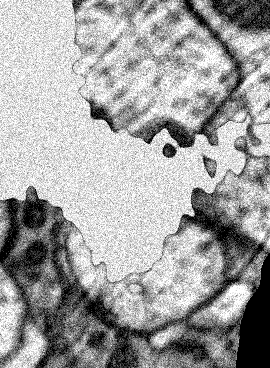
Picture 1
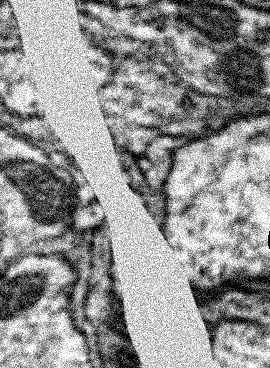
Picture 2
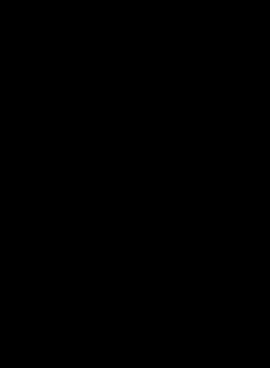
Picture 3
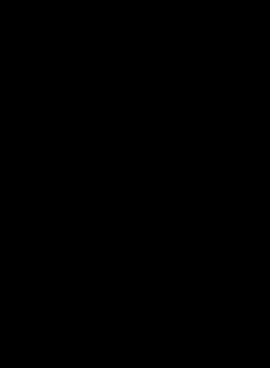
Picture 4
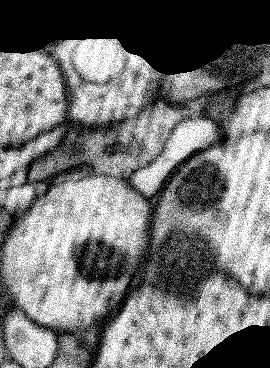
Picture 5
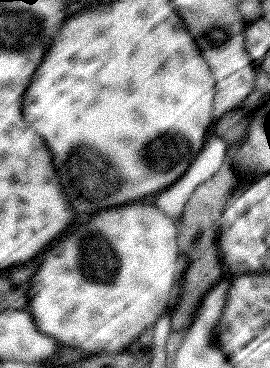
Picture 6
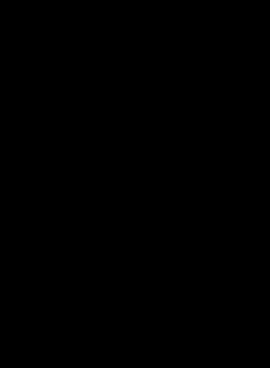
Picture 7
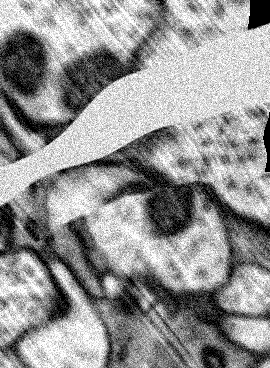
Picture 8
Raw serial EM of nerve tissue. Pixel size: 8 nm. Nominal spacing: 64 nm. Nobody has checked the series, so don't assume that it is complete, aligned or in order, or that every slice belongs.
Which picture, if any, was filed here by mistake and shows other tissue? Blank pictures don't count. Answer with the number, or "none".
2

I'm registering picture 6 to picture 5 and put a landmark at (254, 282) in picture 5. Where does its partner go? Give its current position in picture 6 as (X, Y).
(33, 119)

